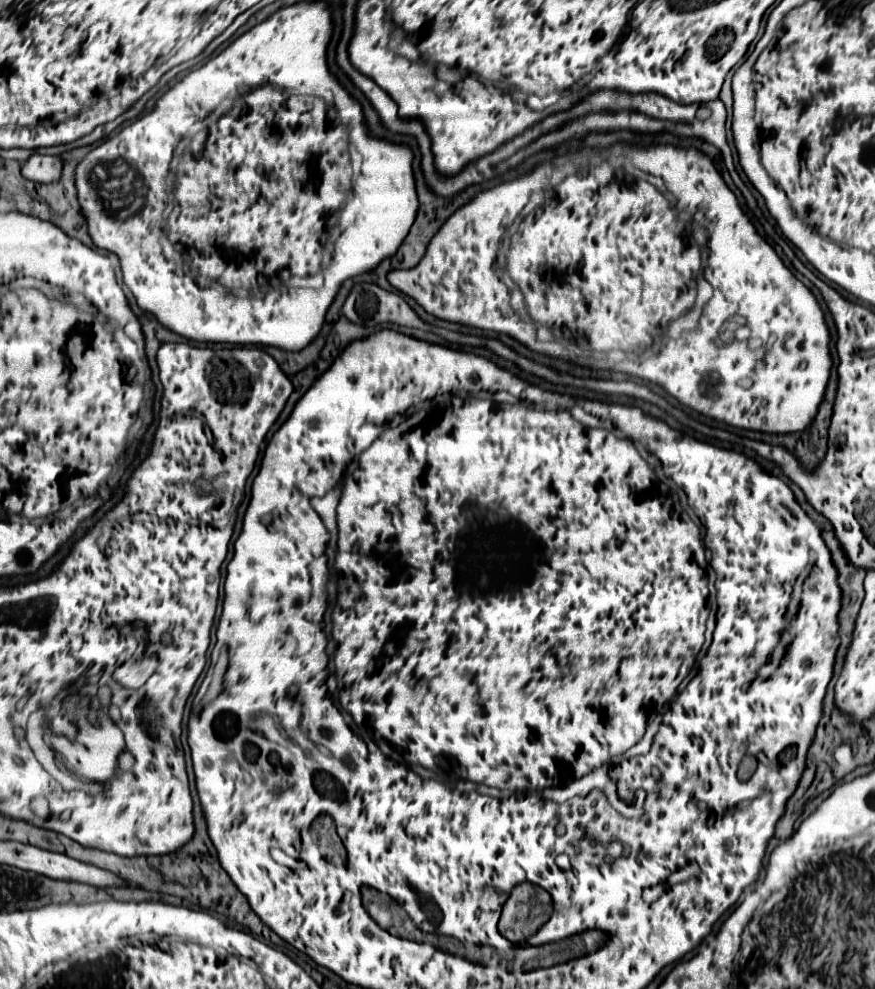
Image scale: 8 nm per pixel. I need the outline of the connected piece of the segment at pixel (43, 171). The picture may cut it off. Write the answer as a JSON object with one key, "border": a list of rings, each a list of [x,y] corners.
{"border":[[[31,155],[29,161],[23,163],[23,177],[37,183],[55,183],[59,175],[63,175],[63,159],[55,155]]]}

